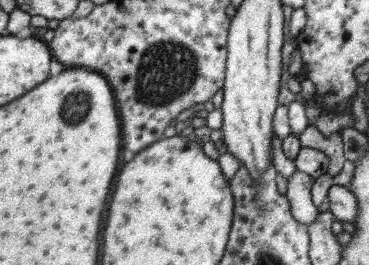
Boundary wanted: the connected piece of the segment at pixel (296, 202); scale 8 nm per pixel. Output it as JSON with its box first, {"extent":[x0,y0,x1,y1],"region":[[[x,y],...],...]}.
{"extent":[286,169,318,225],"region":[[[296,169],[295,172],[288,178],[288,188],[286,188],[286,198],[290,203],[292,217],[303,225],[310,225],[317,218],[318,209],[312,203],[310,190],[315,180]]]}

